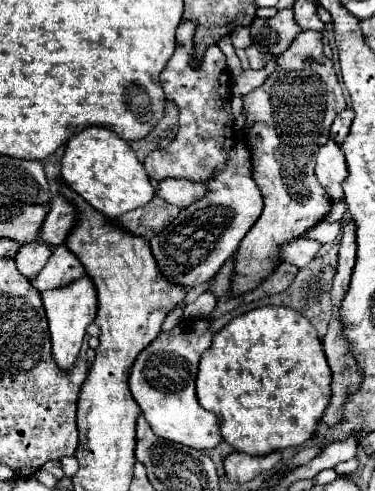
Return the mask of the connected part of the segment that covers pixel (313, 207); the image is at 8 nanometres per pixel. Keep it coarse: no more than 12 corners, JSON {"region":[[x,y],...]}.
{"region":[[321,32],[243,96],[263,212],[233,296],[331,210],[313,172],[347,108]]}

